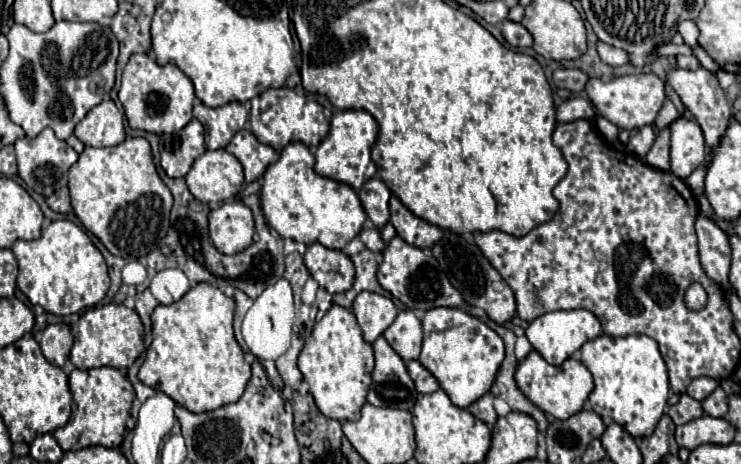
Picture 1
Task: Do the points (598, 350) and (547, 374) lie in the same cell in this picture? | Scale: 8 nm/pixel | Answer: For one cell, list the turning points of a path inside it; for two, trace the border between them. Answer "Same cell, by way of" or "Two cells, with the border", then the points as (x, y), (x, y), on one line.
Two cells, with the border (579, 357), (582, 364), (592, 373), (594, 379), (594, 389), (590, 392), (587, 406)

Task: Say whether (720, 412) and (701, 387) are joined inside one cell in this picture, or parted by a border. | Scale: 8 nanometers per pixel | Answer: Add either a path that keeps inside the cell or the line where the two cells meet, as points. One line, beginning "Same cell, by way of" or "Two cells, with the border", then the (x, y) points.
Two cells, with the border (701, 403), (710, 394), (712, 394), (712, 392), (714, 392), (714, 390), (719, 385)

